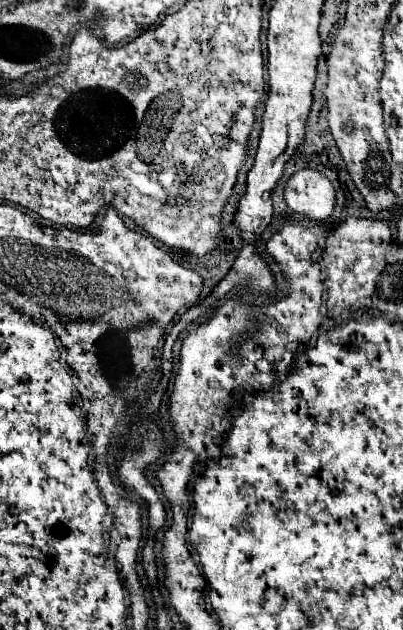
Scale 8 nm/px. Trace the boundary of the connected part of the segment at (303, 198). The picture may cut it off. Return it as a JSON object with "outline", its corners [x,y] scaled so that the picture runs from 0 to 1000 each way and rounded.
{"outline":[[[779,268],[734,271],[710,290],[705,316],[720,332],[779,351],[819,344],[834,319],[819,284]]]}

